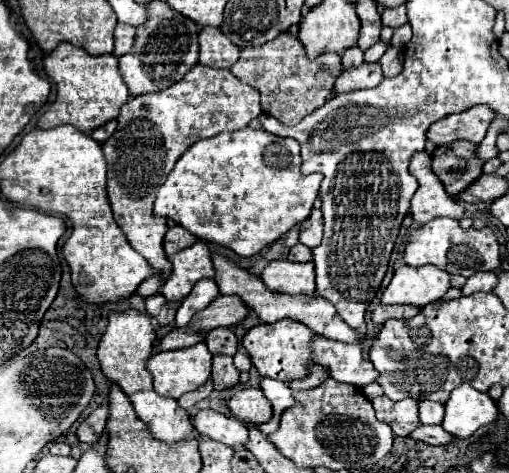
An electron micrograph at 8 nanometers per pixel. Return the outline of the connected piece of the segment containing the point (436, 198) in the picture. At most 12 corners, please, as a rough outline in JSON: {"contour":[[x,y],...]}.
{"contour":[[415,152],[409,172],[419,187],[410,214],[427,224],[439,216],[461,220],[465,208],[447,196],[431,170],[431,156]]}

